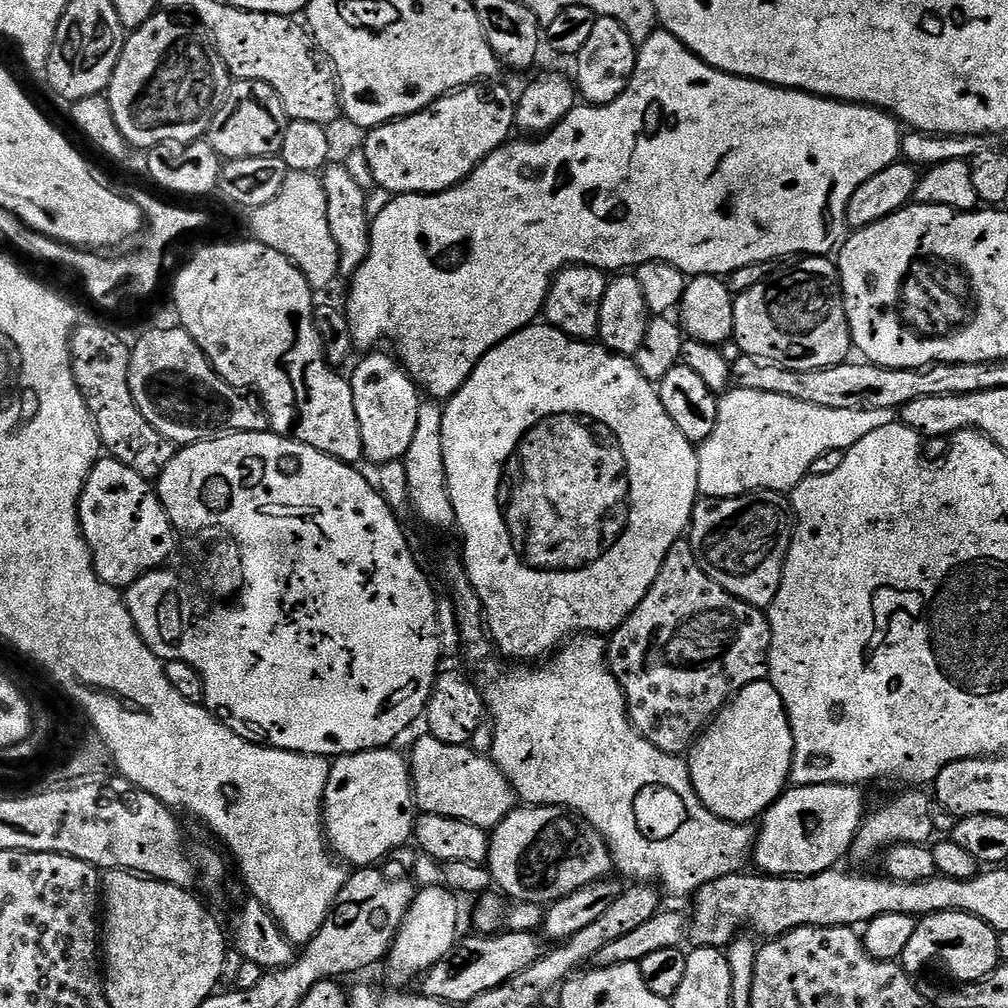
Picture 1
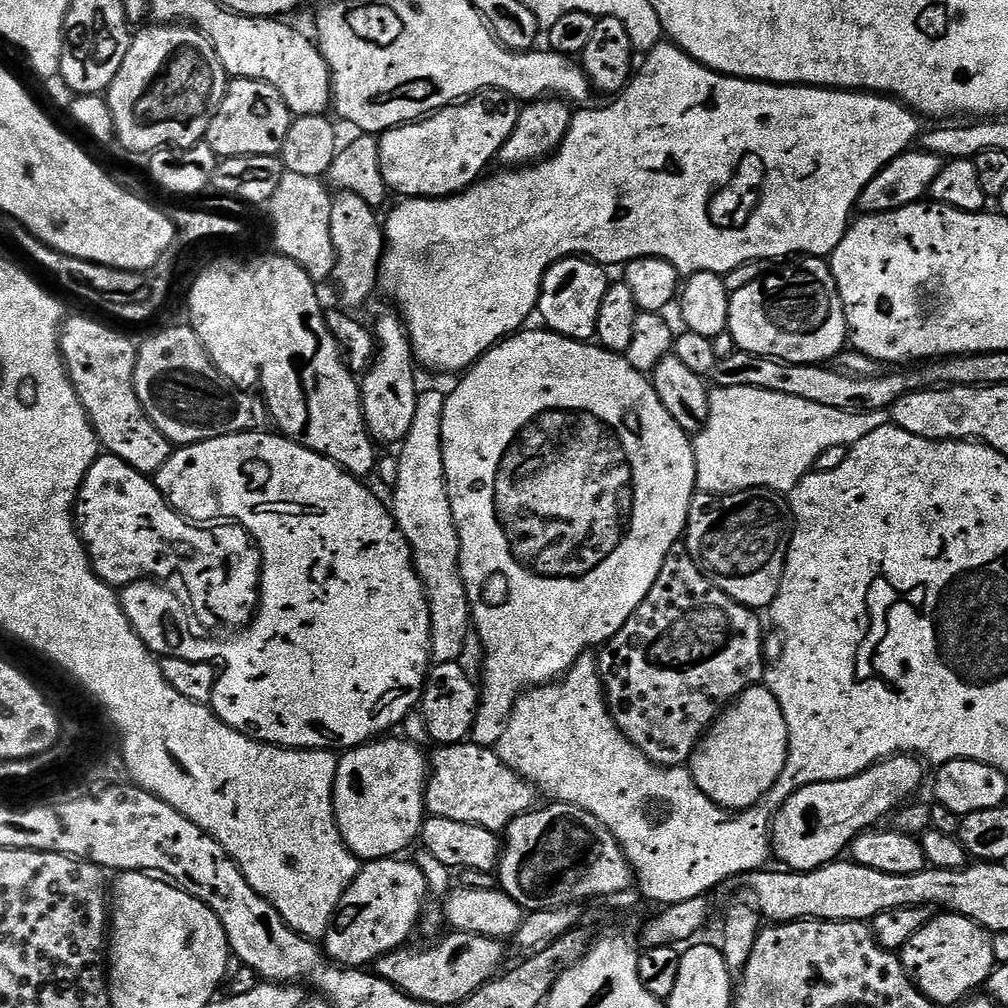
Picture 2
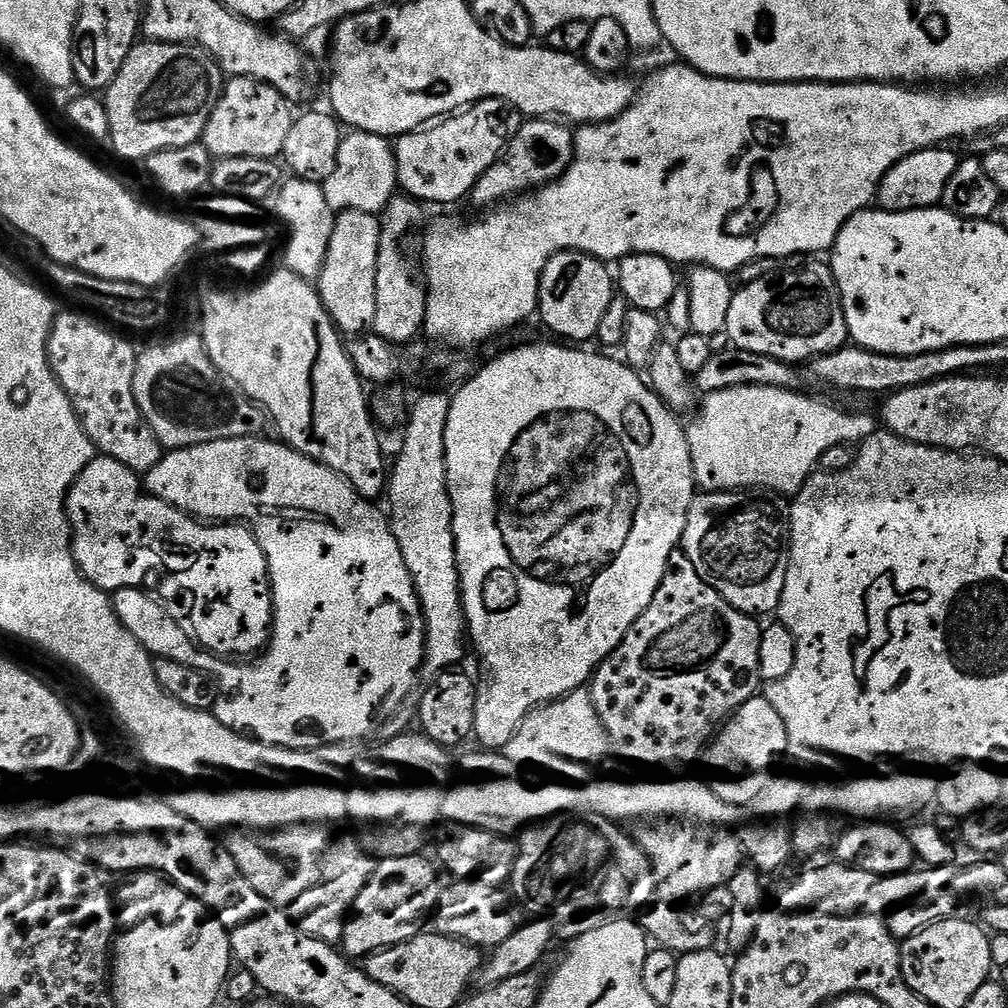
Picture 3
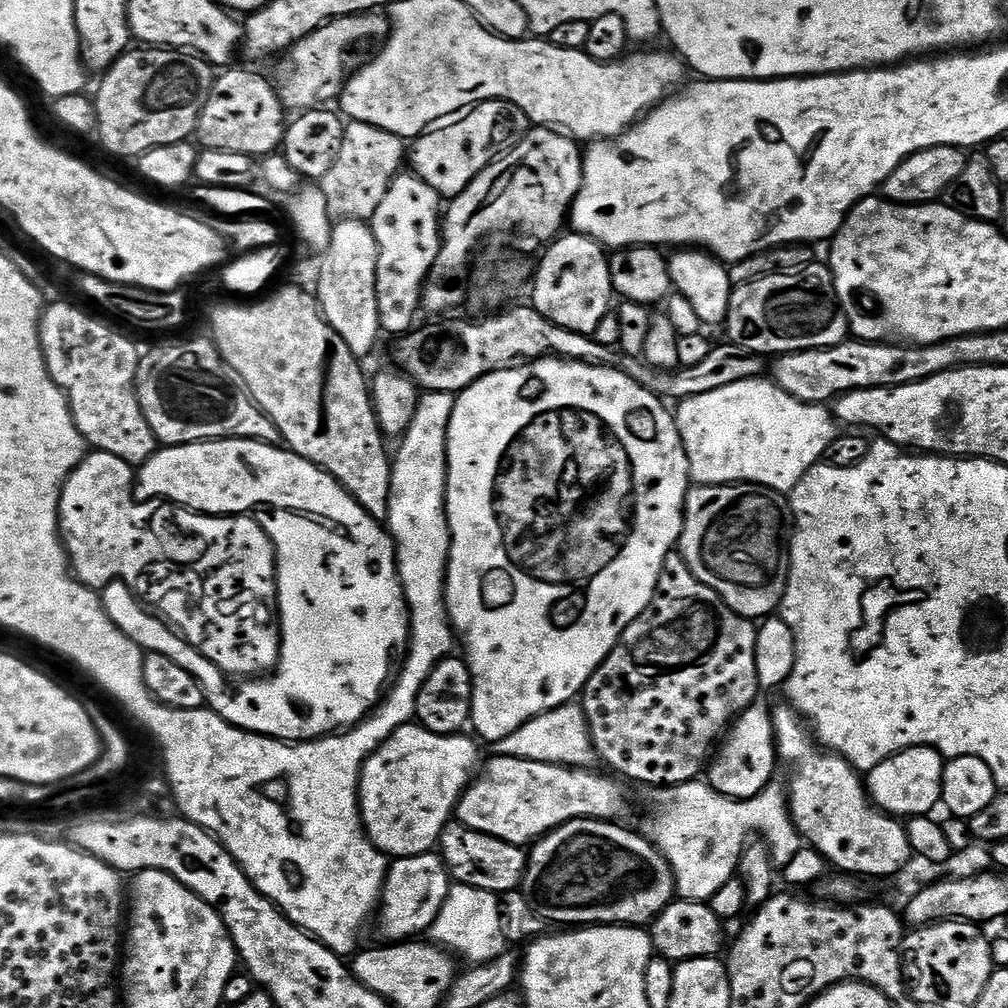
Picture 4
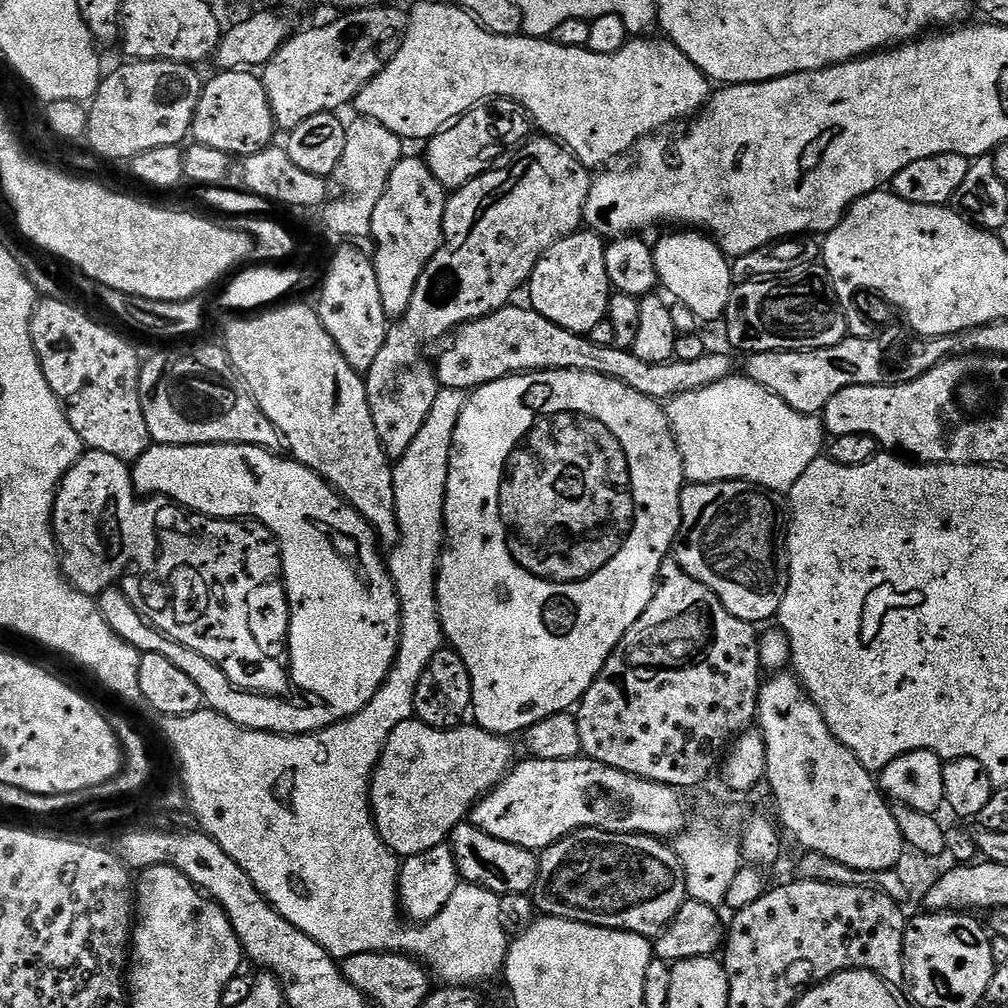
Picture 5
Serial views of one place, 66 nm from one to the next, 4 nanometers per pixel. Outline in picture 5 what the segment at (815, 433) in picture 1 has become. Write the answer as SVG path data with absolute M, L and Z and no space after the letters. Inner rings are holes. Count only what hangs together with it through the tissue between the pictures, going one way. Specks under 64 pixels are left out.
M733 374L724 380L714 382L714 386L706 386L702 390L690 390L686 394L678 394L672 400L667 401L666 415L669 424L672 425L672 435L676 437L676 445L680 447L680 457L684 463L684 479L693 484L713 484L723 480L751 480L753 484L761 484L763 488L769 488L772 492L787 493L806 474L806 466L810 466L815 460L821 459L826 448L826 429L823 419L819 415L807 416L782 402L770 390L766 390L755 380L749 380L743 374Z

